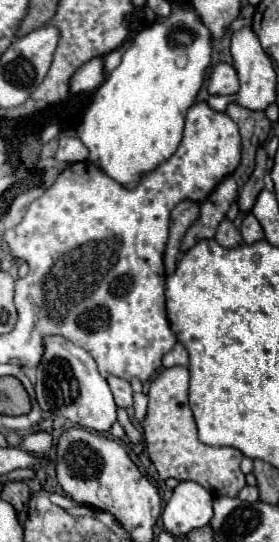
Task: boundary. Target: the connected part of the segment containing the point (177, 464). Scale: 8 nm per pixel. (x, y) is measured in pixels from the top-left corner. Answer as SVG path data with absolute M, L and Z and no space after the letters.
M185 366L163 368L151 378L147 392L147 414L141 424L149 458L155 464L161 480L195 480L211 494L221 494L223 488L223 496L235 498L239 490L245 486L245 474L239 468L243 454L235 448L207 446L197 438L197 426L187 402L187 388L189 370Z

